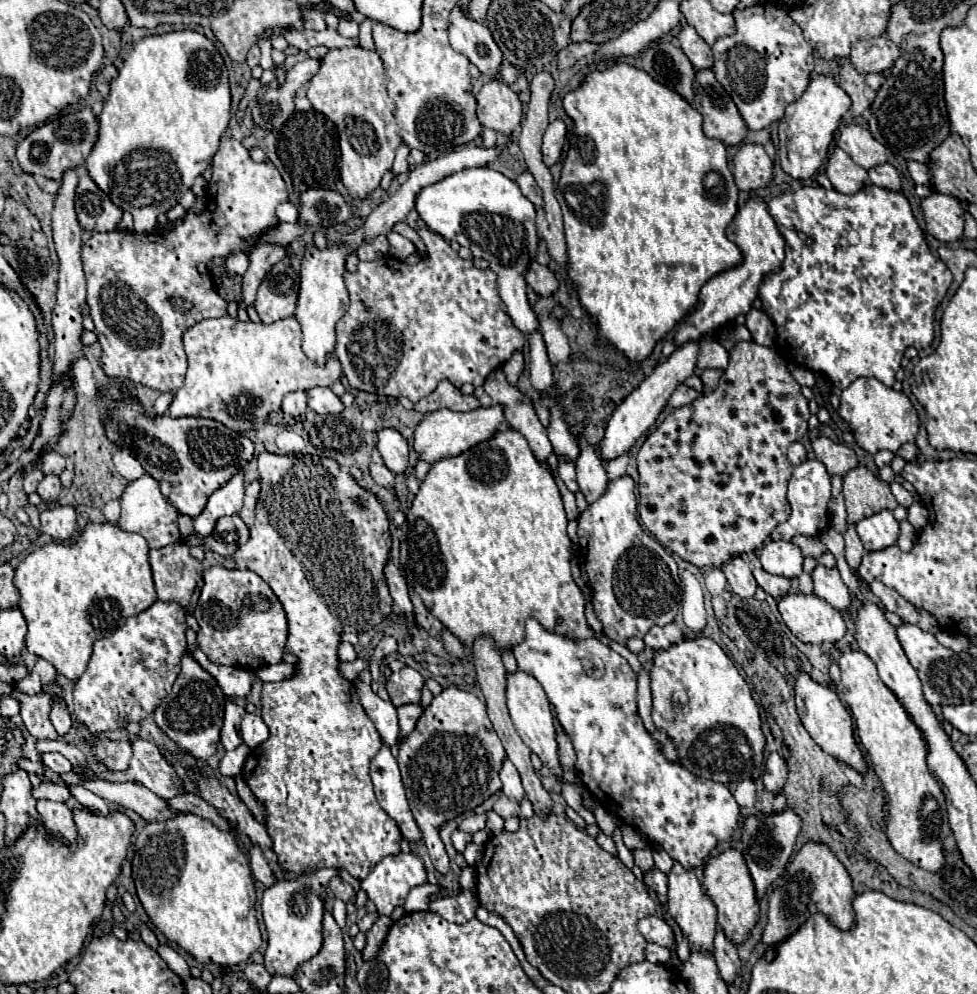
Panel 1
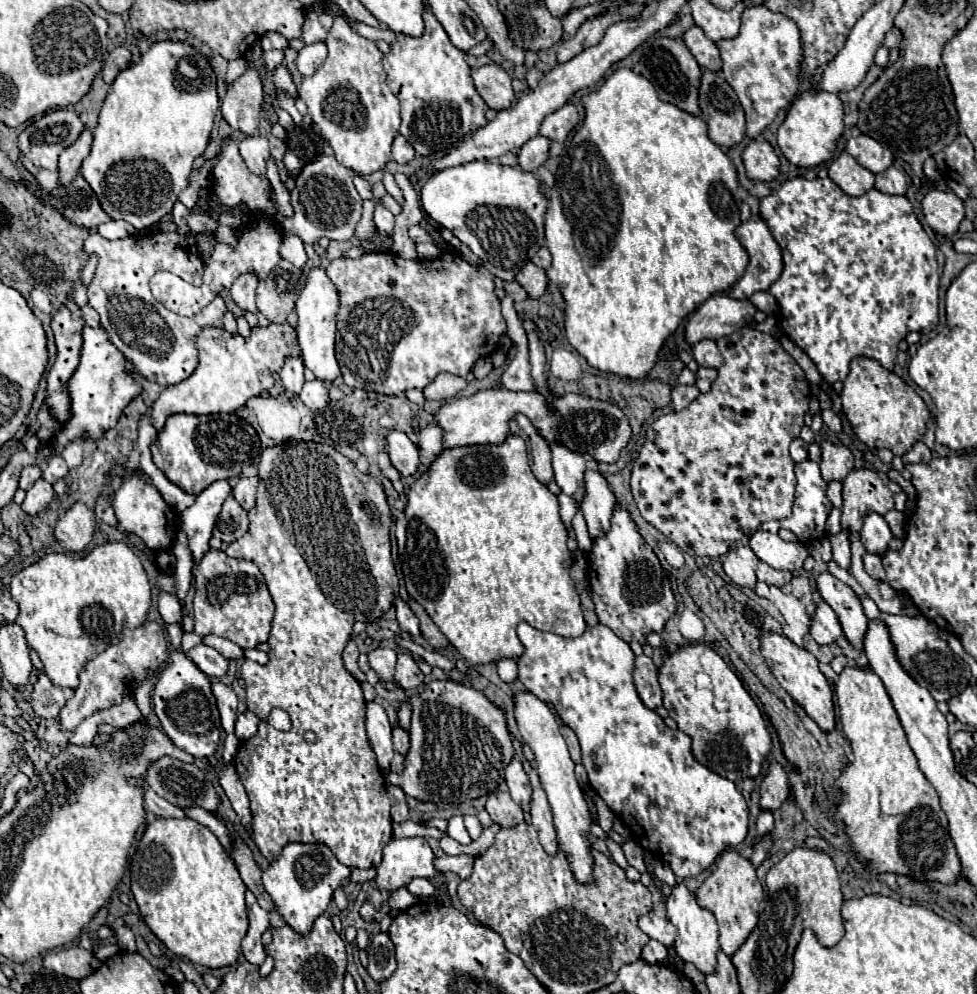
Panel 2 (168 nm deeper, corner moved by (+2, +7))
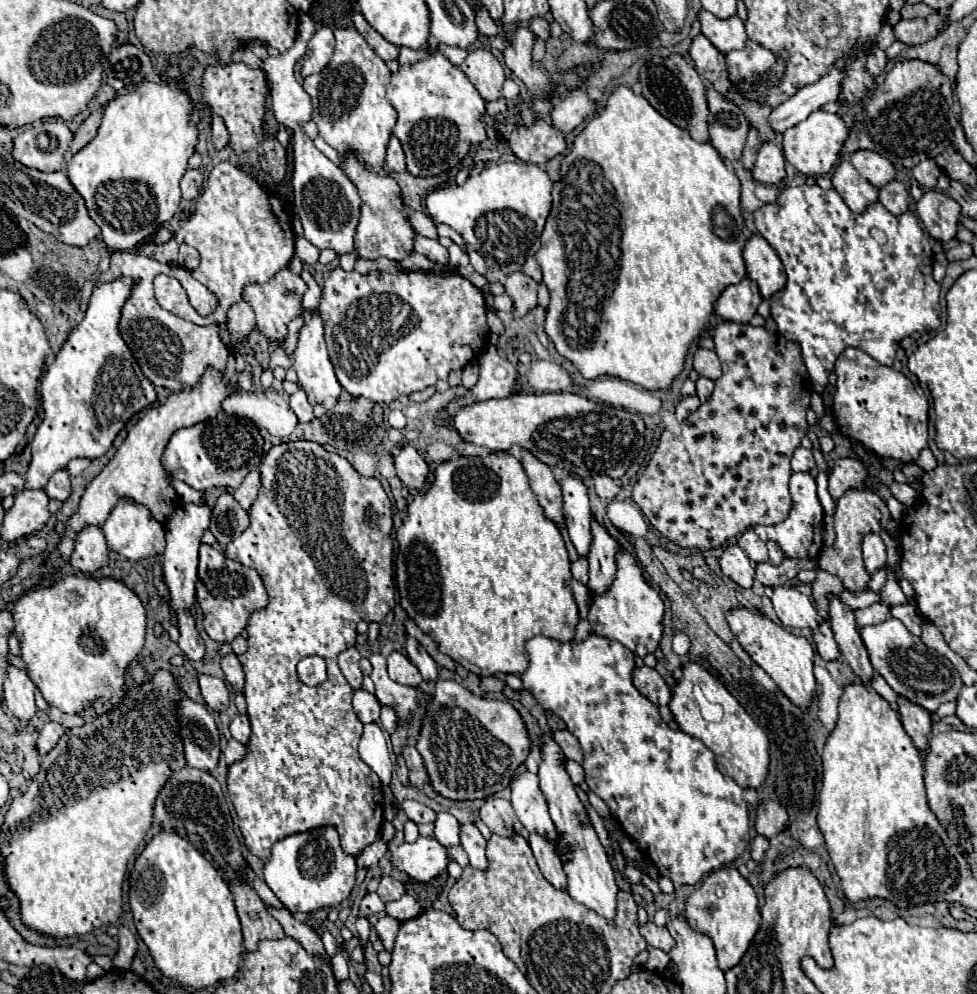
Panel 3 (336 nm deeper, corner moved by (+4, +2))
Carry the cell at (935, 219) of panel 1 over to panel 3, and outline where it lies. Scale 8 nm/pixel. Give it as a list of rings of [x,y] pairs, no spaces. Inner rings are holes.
[[[935,189],[927,191],[917,201],[917,215],[933,239],[951,241],[955,237],[959,205],[949,195],[939,193]]]

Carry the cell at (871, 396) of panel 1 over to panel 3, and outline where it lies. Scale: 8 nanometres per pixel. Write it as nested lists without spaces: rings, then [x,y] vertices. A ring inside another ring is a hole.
[[[847,347],[837,363],[837,389],[833,397],[833,413],[843,435],[863,443],[879,457],[913,463],[919,451],[927,447],[927,397],[919,393],[913,383],[893,367],[885,367],[869,357],[865,351]]]

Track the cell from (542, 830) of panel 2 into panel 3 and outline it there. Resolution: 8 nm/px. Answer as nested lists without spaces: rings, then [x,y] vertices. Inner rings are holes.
[[[531,833],[529,845],[533,849],[537,865],[539,865],[541,873],[545,875],[545,879],[551,885],[555,885],[557,889],[565,889],[567,887],[567,877],[565,877],[563,863],[561,863],[561,859],[557,855],[557,849],[555,849],[553,841],[549,837],[545,837],[545,835]]]

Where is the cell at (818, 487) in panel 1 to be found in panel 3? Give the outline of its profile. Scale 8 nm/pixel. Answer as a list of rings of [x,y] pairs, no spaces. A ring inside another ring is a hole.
[[[793,473],[791,481],[789,481],[789,491],[791,491],[791,513],[785,521],[777,523],[777,525],[757,525],[753,527],[753,531],[763,539],[769,541],[773,539],[787,557],[795,557],[795,559],[805,559],[811,557],[815,559],[823,547],[823,507],[819,503],[817,497],[817,485],[815,479],[809,473]]]

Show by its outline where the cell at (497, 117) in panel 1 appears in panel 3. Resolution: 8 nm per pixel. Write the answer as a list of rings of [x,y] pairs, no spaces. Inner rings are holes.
[[[479,47],[475,51],[469,51],[467,59],[461,63],[461,71],[469,77],[485,101],[497,101],[503,97],[501,89],[505,83],[505,73],[489,49]]]

